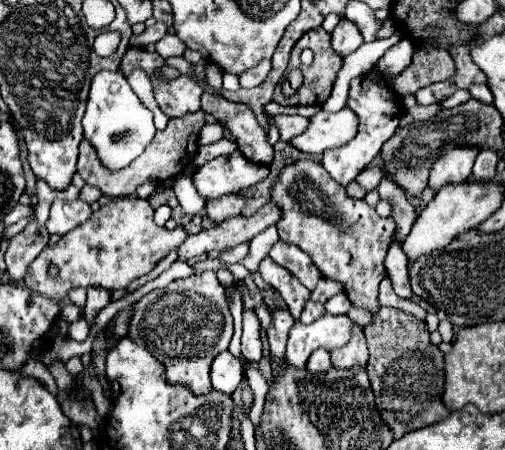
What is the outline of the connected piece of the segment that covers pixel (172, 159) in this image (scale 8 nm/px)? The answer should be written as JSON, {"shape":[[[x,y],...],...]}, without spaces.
{"shape":[[[195,111],[195,113],[187,113],[183,117],[171,117],[167,123],[167,129],[157,131],[153,141],[145,147],[145,151],[127,167],[123,167],[121,171],[111,171],[107,169],[101,159],[97,157],[97,151],[93,149],[93,145],[83,139],[79,145],[79,161],[77,161],[77,173],[83,177],[83,181],[87,185],[93,185],[97,189],[101,189],[101,193],[105,197],[125,197],[125,195],[135,195],[137,187],[147,183],[147,181],[157,181],[163,183],[167,179],[175,179],[177,175],[181,175],[181,171],[197,157],[197,137],[201,133],[205,125],[205,113],[203,111]]]}

